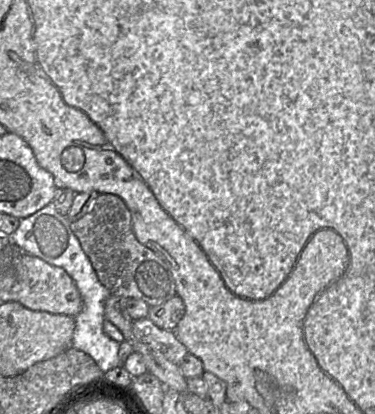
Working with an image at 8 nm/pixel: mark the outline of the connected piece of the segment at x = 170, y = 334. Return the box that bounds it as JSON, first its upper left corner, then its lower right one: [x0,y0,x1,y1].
[133,318,189,365]

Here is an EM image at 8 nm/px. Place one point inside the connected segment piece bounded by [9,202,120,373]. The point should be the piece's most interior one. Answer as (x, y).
(47, 234)

